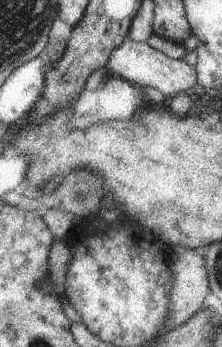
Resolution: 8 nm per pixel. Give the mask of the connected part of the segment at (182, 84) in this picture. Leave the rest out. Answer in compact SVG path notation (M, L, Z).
M127 39L120 45L109 58L109 64L106 68L109 74L120 75L128 79L133 84L141 88L150 86L159 90L167 100L173 96L192 93L199 90L197 68L188 66L182 59L173 59L168 57L164 52L152 48L146 41L132 41Z

